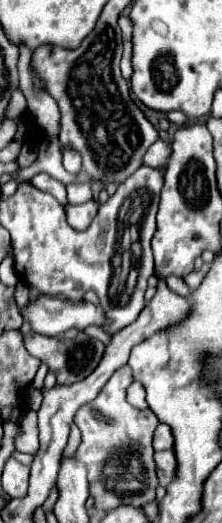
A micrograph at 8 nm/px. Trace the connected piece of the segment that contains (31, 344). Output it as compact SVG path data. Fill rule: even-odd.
M33 333L33 335L23 337L23 343L33 357L47 363L49 371L53 371L57 375L59 385L67 385L67 383L75 383L77 379L85 379L85 375L89 375L99 365L99 359L103 357L103 349L105 349L105 345L99 339L93 339L85 333L79 333L75 339L45 337L45 335Z

